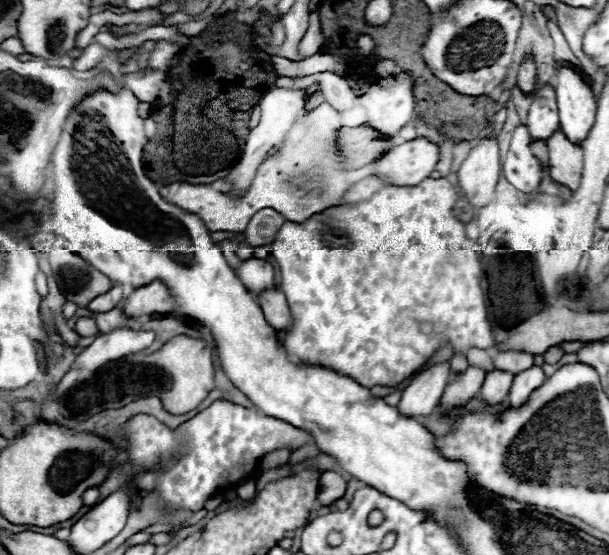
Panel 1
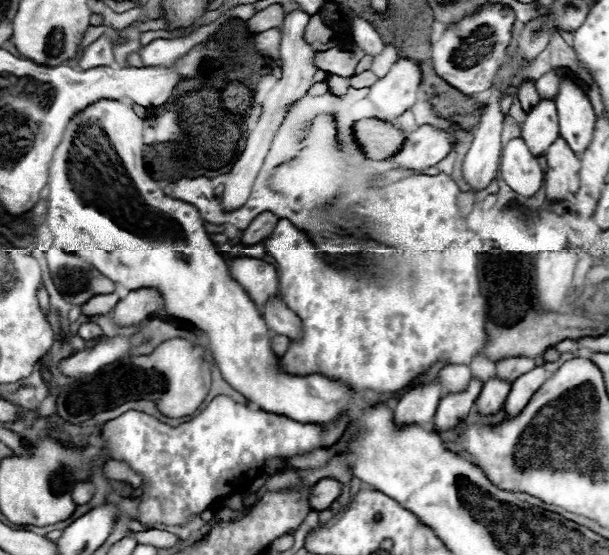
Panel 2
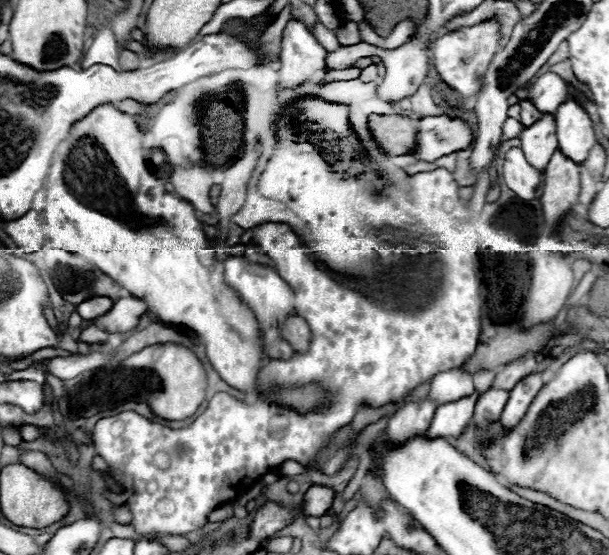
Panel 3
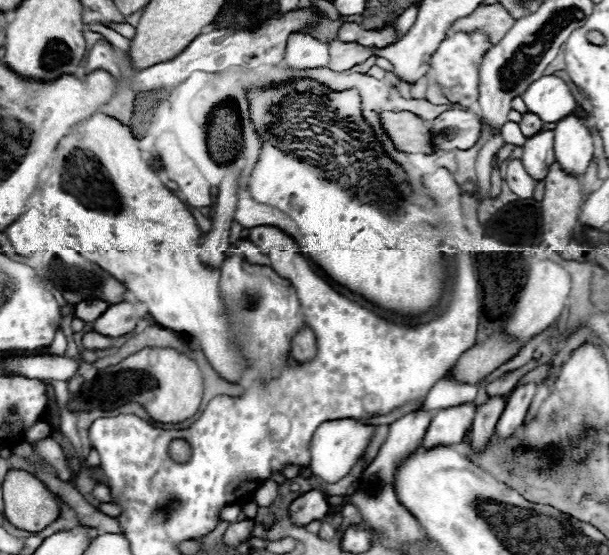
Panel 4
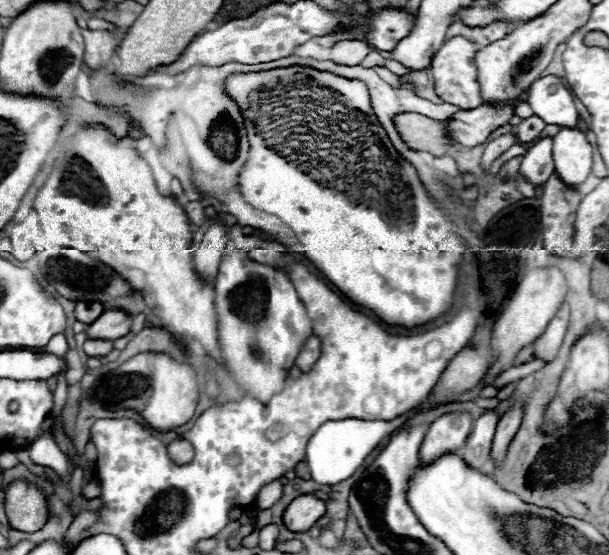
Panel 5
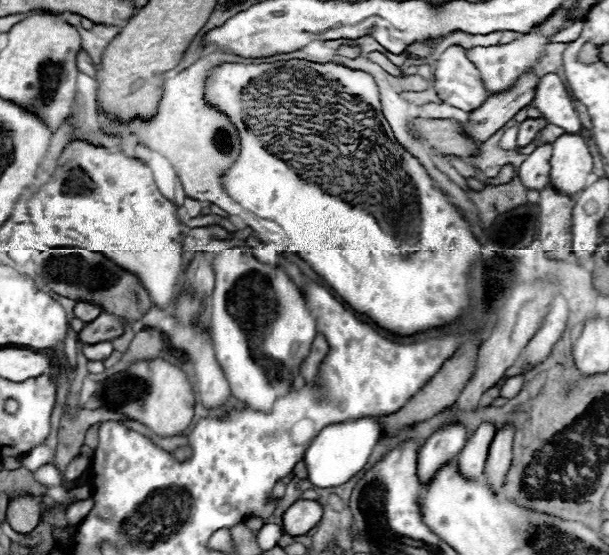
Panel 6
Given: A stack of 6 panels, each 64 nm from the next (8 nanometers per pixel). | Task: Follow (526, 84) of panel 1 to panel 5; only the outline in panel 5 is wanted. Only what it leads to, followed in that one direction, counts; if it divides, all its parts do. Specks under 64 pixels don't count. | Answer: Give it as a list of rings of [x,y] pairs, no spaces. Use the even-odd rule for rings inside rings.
[[[526,118],[518,124],[516,128],[516,134],[518,134],[518,142],[526,144],[526,142],[532,142],[534,138],[540,136],[540,132],[544,130],[546,122],[542,118]]]

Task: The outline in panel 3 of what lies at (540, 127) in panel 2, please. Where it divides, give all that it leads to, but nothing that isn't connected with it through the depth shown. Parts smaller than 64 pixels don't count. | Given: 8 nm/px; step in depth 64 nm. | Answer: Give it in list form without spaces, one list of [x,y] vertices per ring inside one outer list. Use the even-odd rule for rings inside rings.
[[[540,116],[532,128],[522,130],[522,152],[526,162],[544,174],[556,146],[556,120],[550,116]]]

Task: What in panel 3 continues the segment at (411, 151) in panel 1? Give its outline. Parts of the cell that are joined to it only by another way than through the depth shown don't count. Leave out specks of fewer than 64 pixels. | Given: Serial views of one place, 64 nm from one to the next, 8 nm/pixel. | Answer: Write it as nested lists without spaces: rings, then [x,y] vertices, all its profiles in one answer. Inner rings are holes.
[[[430,116],[418,120],[418,150],[414,156],[436,160],[444,154],[464,150],[472,144],[474,130],[470,120],[460,116]]]

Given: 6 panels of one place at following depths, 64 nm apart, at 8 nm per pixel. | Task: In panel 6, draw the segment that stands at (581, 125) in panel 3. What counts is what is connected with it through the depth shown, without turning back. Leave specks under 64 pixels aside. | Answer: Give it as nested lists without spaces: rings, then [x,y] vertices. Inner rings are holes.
[[[562,134],[554,144],[548,182],[562,194],[578,194],[592,172],[592,154],[580,134]]]

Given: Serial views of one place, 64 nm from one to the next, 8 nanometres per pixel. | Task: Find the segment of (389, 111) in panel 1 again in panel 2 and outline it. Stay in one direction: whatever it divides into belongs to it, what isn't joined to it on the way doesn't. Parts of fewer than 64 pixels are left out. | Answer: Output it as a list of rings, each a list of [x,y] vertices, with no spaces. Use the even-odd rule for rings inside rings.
[[[398,58],[390,72],[370,88],[370,100],[380,108],[378,118],[394,122],[406,108],[416,102],[422,70],[412,58]]]

